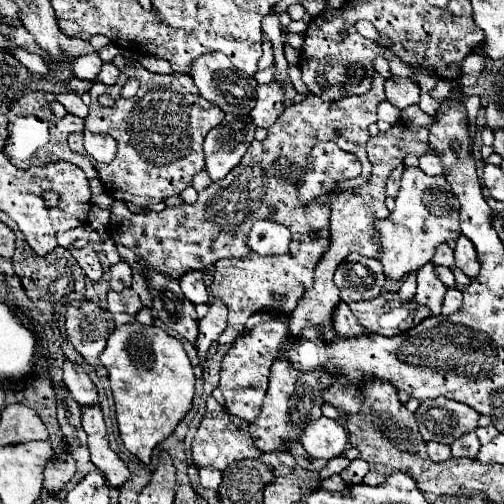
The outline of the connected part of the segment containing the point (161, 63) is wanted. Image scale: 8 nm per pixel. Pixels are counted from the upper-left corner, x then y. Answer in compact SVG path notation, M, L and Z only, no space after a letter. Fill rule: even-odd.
M143 56L141 58L141 64L151 70L151 72L163 72L163 74L171 74L171 68L169 68L169 62L167 60L161 60L157 56Z

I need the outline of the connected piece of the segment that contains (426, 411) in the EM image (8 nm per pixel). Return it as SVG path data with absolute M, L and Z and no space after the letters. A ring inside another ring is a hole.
M445 396L421 402L415 418L423 440L441 444L451 444L457 436L477 430L479 422L479 414L473 408Z

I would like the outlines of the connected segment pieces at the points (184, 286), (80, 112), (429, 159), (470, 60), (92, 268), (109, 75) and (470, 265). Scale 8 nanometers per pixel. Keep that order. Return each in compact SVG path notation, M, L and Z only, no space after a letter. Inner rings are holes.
M187 272L185 276L181 276L181 290L183 294L193 302L193 304L207 304L209 294L207 288L203 284L203 272Z
M63 92L63 94L57 94L57 100L65 106L65 110L69 114L75 114L79 118L85 118L89 114L89 106L83 104L81 96L79 94L73 94L73 92Z
M423 154L423 156L419 156L419 168L421 168L425 174L439 174L439 176L445 174L445 170L443 170L443 166L441 166L441 160L439 160L437 156L433 156L433 154Z
M469 54L469 56L461 62L461 72L479 76L483 71L483 64L485 64L485 56L483 56L483 54Z
M91 246L85 248L71 248L71 254L75 256L75 260L79 262L79 266L83 268L83 272L91 278L91 280L99 280L103 274L103 266L95 254L95 250Z
M105 62L105 64L101 66L99 80L101 80L103 84L115 84L117 76L119 76L119 70L117 70L117 68L115 68L111 62Z
M463 234L457 238L455 262L457 262L457 268L461 268L471 278L475 278L477 272L481 270L481 262L477 260L477 250L473 248L473 242Z

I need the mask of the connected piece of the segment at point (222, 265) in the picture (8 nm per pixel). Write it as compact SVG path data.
M295 234L289 252L283 256L257 256L255 252L247 258L225 258L215 266L211 294L225 302L229 308L229 322L225 332L219 336L219 344L231 344L243 330L245 322L253 312L265 308L279 308L281 312L293 312L299 298L307 288L313 286L313 272L321 256L329 248L329 234L313 238L311 234Z

